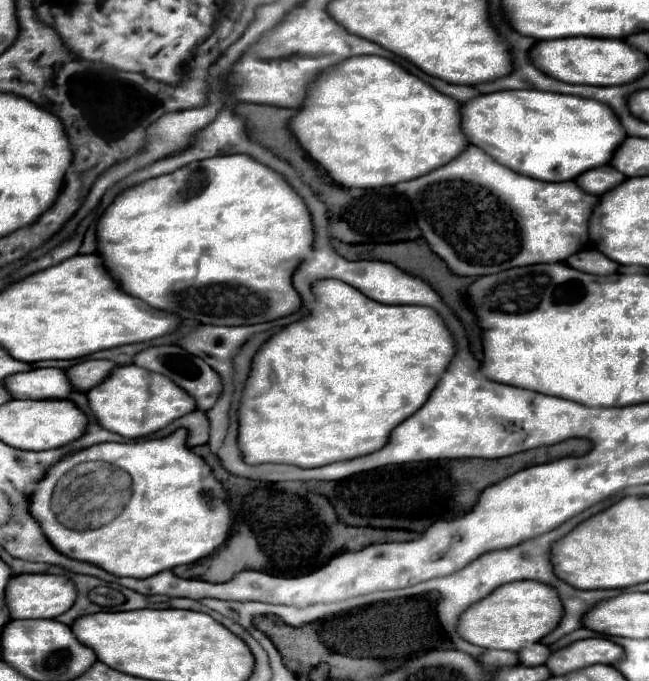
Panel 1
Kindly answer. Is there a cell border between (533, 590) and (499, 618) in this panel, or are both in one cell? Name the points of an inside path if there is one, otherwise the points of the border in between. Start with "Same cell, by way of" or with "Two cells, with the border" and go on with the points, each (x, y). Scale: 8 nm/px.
Same cell, by way of (517, 607), (495, 615)

